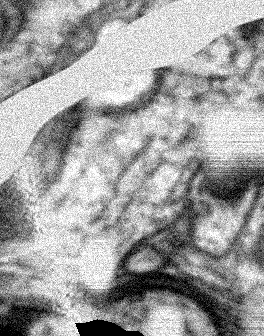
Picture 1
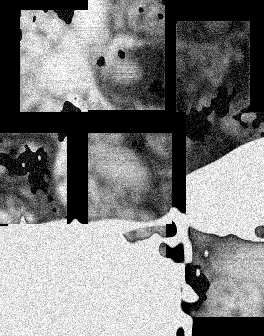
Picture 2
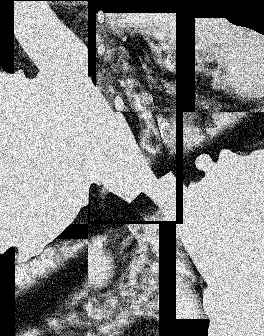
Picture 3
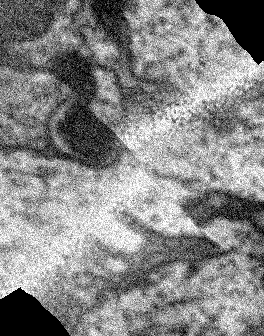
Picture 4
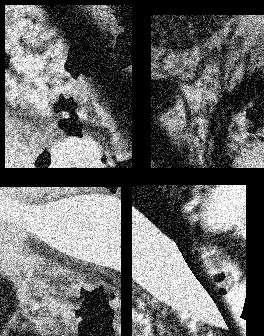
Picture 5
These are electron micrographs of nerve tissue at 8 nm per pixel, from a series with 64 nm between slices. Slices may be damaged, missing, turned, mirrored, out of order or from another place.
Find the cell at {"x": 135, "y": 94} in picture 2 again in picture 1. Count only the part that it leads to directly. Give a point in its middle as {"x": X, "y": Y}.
{"x": 221, "y": 191}

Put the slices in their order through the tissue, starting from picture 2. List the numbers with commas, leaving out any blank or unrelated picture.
2, 4, 3, 5, 1

